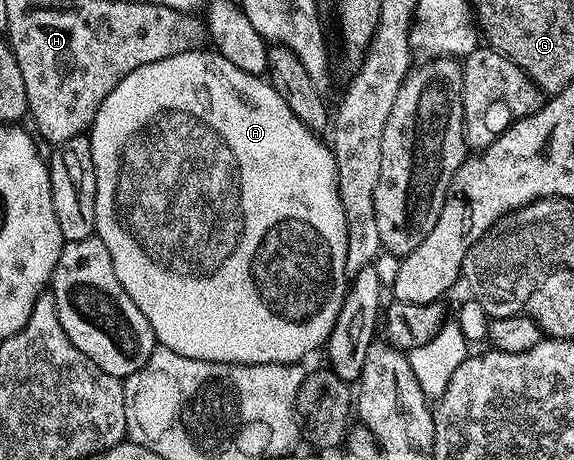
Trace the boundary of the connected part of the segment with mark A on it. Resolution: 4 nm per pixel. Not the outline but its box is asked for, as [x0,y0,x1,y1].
[87,48,347,364]

